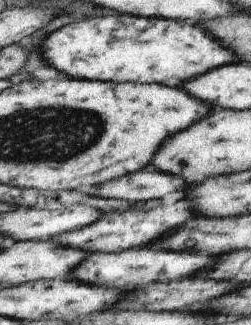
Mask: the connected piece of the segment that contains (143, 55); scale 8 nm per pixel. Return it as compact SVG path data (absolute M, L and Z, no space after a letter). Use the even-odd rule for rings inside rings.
M107 16L107 18L101 18L101 22L99 22L99 18L73 22L73 24L69 24L69 26L61 28L61 30L53 32L53 34L45 40L45 48L42 48L42 57L45 56L45 54L47 54L47 58L43 58L43 60L47 60L49 66L53 66L53 68L57 68L59 72L65 72L65 74L69 74L69 76L73 76L73 78L89 78L89 80L93 78L93 80L109 80L109 82L157 82L157 84L163 84L163 86L179 86L185 78L193 78L193 76L197 76L197 74L203 74L205 70L213 70L222 64L234 61L234 58L229 58L229 56L231 56L229 51L225 50L225 48L221 48L221 46L208 35L206 30L200 27L200 24L192 24L186 21L175 22L173 19L133 18L133 16L129 16L129 18L127 18L127 16L121 16L121 18Z

